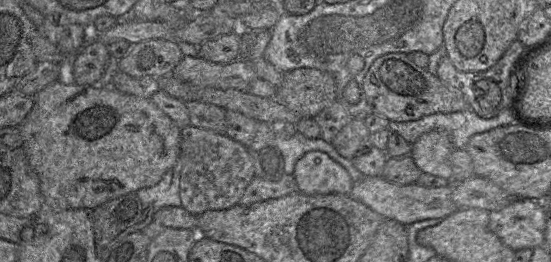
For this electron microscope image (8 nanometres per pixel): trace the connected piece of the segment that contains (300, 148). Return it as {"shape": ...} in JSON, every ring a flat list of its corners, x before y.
{"shape":[[297,131,290,138,275,137,275,142,284,159,284,171,292,175,297,161,307,152,319,150,327,153,333,160,342,165,349,173,353,182,361,180,364,175,356,169,352,161,341,156,333,145,321,137,310,139]]}

